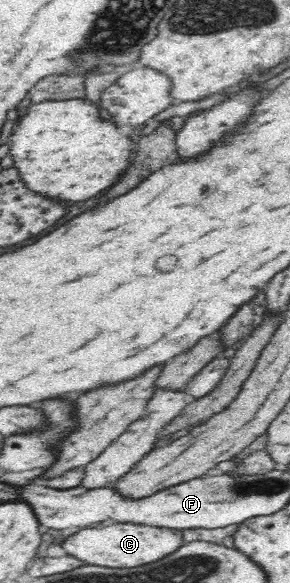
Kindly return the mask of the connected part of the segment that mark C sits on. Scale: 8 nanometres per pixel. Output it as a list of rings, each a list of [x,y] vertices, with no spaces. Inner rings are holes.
[[[107,522],[105,525],[88,526],[76,531],[68,537],[68,543],[62,547],[68,555],[74,555],[90,565],[100,567],[142,567],[148,563],[156,563],[160,559],[176,553],[185,544],[181,529],[153,526],[152,524]]]

